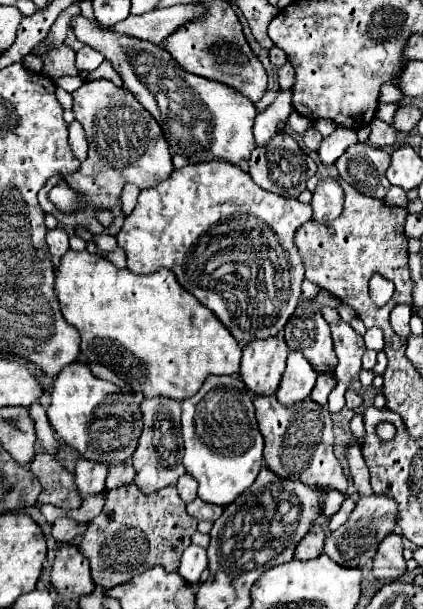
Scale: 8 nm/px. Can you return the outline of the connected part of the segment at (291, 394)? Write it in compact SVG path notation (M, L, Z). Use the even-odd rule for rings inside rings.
M290 351L288 361L286 361L286 371L284 371L280 387L276 391L276 399L286 407L304 401L310 395L310 391L314 389L316 377L318 375L312 371L312 367L304 359L304 355L300 351Z

